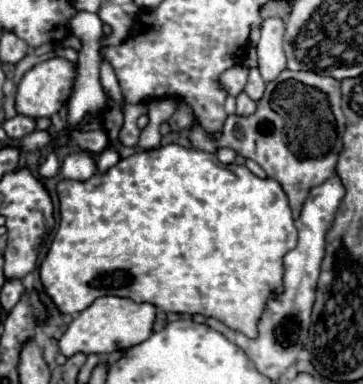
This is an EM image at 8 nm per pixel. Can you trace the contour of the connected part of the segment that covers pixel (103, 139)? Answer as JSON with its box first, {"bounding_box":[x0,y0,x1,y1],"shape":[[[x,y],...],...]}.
{"bounding_box":[70,130,108,154],"shape":[[[72,130],[70,140],[72,144],[78,144],[82,150],[88,150],[94,154],[100,154],[108,146],[108,136],[104,130],[90,130],[90,132]]]}

